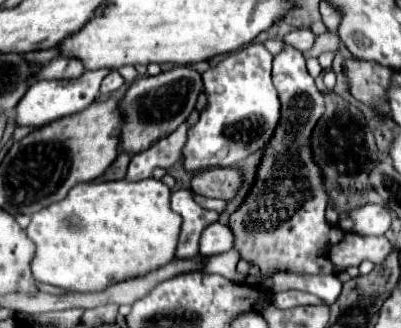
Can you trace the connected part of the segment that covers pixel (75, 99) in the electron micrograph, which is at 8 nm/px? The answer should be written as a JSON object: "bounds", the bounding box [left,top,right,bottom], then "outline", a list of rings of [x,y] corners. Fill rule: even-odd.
{"bounds":[16,69,110,125],"outline":[[[98,69],[98,71],[86,71],[82,77],[78,79],[62,79],[62,81],[36,81],[28,87],[28,93],[20,99],[18,103],[18,113],[16,113],[16,121],[18,125],[46,125],[54,119],[72,115],[76,111],[86,109],[98,95],[100,89],[100,81],[106,77],[110,69]]]}

